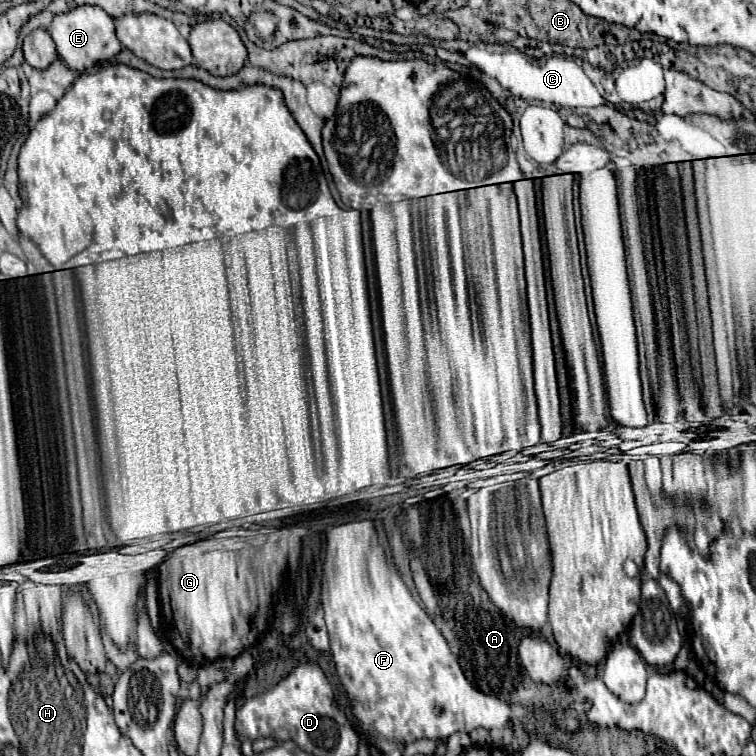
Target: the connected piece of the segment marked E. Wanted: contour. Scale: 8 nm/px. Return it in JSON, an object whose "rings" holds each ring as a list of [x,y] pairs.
{"rings":[[[89,4],[71,8],[65,14],[57,14],[51,20],[47,32],[51,34],[51,38],[53,38],[55,46],[57,46],[57,56],[65,62],[67,68],[79,70],[79,72],[99,64],[103,60],[113,58],[121,50],[121,42],[115,36],[113,18],[103,8],[89,6]]]}

